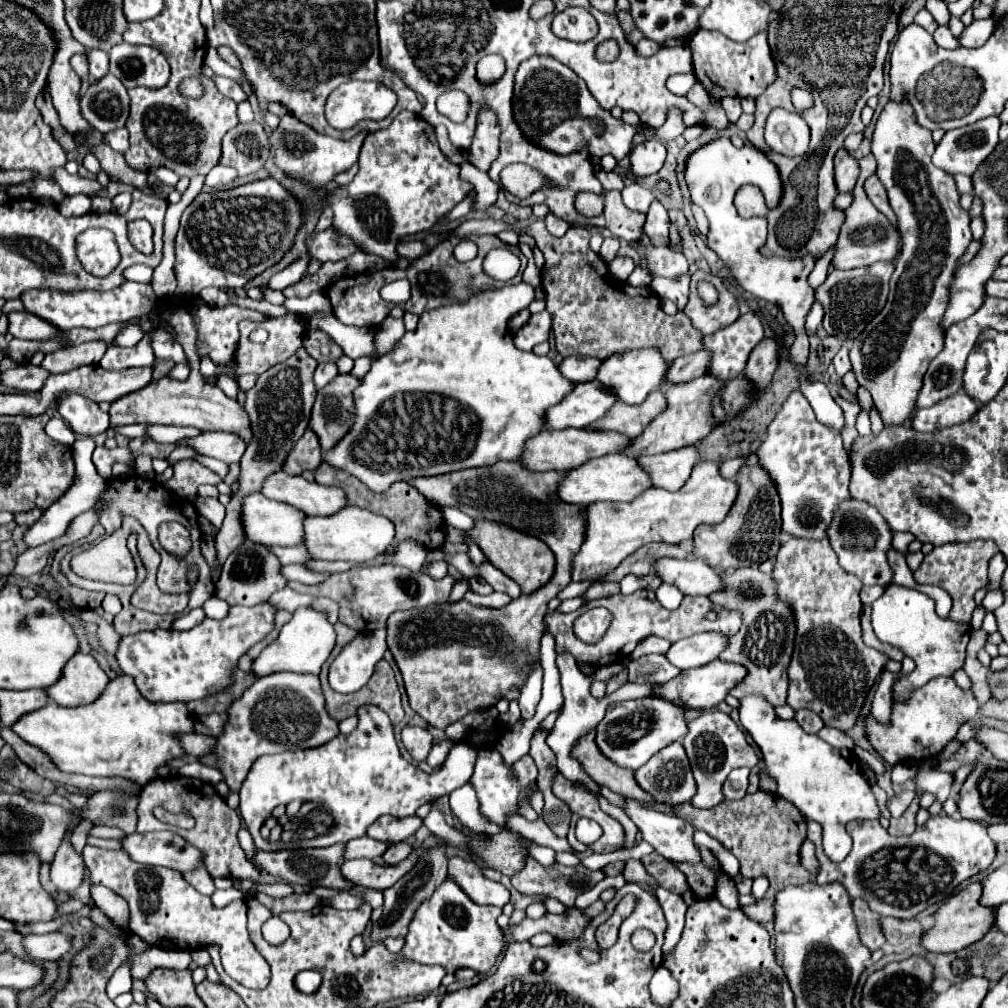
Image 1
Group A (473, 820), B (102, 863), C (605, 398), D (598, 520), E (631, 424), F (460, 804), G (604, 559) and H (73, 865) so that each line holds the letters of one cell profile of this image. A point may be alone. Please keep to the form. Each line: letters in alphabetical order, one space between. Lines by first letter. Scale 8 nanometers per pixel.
A F
B
C
D G
E
H

